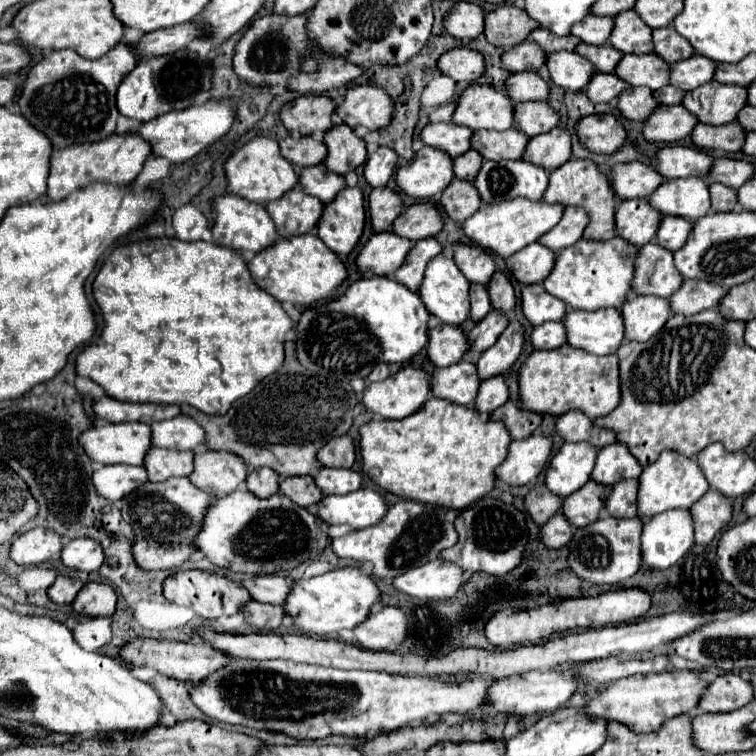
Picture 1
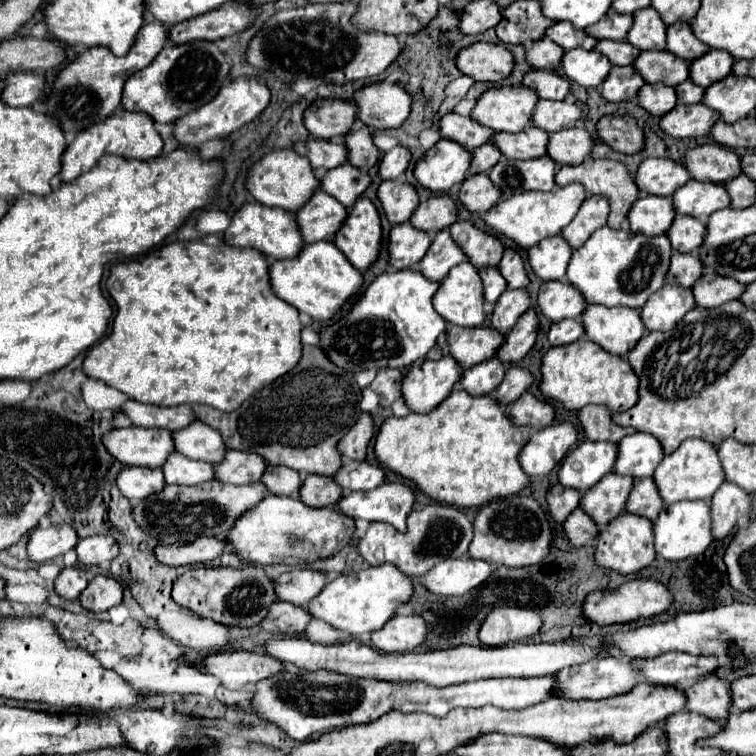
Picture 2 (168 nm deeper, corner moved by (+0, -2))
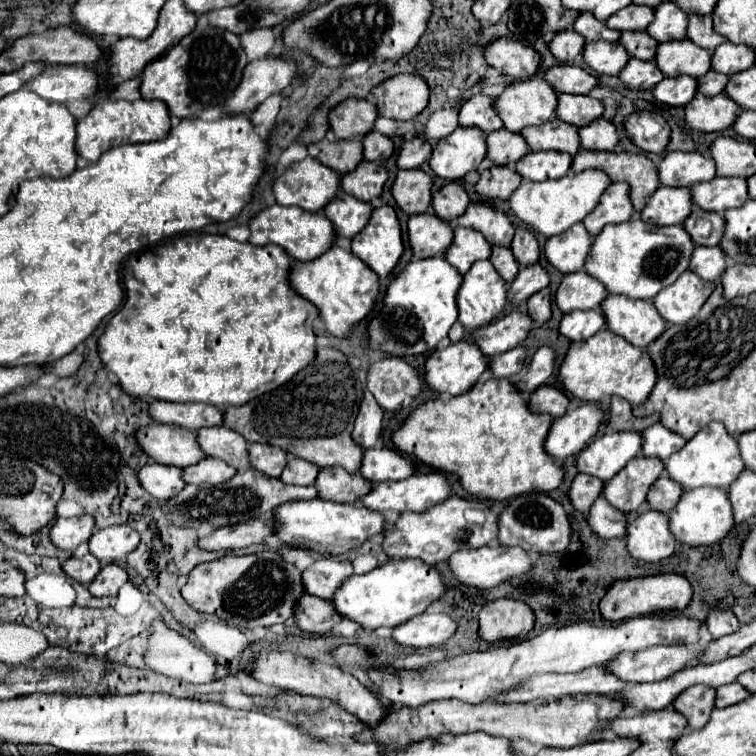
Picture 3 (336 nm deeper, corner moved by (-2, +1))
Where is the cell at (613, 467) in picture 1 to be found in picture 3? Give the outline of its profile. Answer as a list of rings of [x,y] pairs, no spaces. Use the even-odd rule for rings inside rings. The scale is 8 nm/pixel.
[[[655,423],[653,427],[645,429],[643,433],[643,449],[641,453],[645,457],[655,457],[655,459],[669,459],[677,449],[681,449],[687,441],[681,439],[681,435],[665,429],[661,423]]]

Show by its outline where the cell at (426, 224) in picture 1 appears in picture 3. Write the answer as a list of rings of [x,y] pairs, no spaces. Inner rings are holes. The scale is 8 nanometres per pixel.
[[[459,183],[443,185],[439,191],[433,193],[433,201],[431,201],[433,213],[447,223],[451,223],[459,215],[463,215],[467,205],[469,205],[469,197]]]

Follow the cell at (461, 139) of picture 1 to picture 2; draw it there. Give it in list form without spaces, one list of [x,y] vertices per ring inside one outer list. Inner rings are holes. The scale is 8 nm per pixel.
[[[449,112],[441,118],[441,134],[443,138],[463,144],[467,150],[475,150],[489,142],[495,130],[475,122],[471,116],[459,116],[455,112]]]

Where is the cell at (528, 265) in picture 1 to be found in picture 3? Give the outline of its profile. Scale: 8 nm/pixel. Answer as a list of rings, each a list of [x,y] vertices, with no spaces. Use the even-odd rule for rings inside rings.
[[[581,223],[573,225],[573,229],[567,229],[565,233],[559,233],[557,237],[549,237],[543,247],[545,259],[563,275],[581,271],[589,249],[591,235]]]

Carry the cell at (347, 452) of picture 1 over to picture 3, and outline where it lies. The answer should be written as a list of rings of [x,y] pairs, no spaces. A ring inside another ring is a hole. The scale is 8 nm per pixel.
[[[365,391],[359,415],[355,419],[355,429],[353,429],[353,441],[357,445],[363,445],[363,449],[371,449],[379,437],[381,431],[381,421],[383,421],[383,409],[377,405],[375,397]]]

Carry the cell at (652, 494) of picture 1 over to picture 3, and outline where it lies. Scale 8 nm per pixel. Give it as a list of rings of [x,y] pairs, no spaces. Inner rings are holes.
[[[709,423],[693,439],[689,439],[683,449],[673,453],[665,461],[665,473],[673,481],[677,481],[683,489],[695,489],[695,487],[705,487],[705,485],[727,489],[743,471],[743,467],[745,465],[737,451],[737,437],[729,435],[723,423]]]

